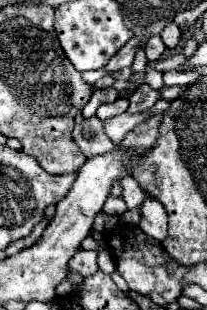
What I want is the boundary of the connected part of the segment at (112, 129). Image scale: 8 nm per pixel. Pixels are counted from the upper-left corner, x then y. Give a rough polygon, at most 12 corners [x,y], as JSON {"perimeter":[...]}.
{"perimeter":[[124,112],[104,122],[104,132],[112,142],[120,142],[134,126],[152,114]]}

